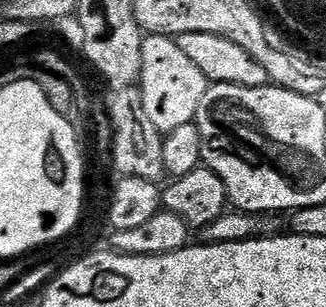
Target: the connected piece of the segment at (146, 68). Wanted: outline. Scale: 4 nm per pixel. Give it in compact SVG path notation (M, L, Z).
M150 34L141 41L140 47L142 56L138 89L150 124L154 124L161 135L166 135L174 132L174 128L182 128L182 124L195 122L198 103L202 101L202 96L206 96L210 85L207 76L182 53L174 38Z

